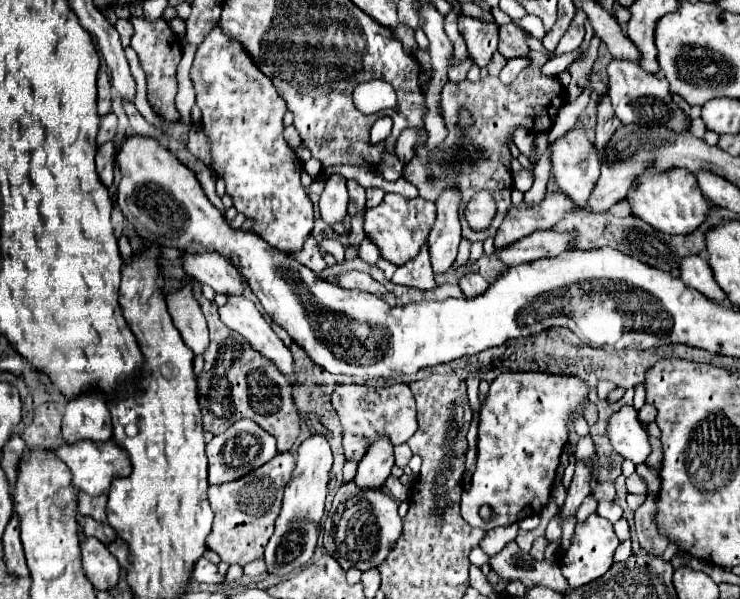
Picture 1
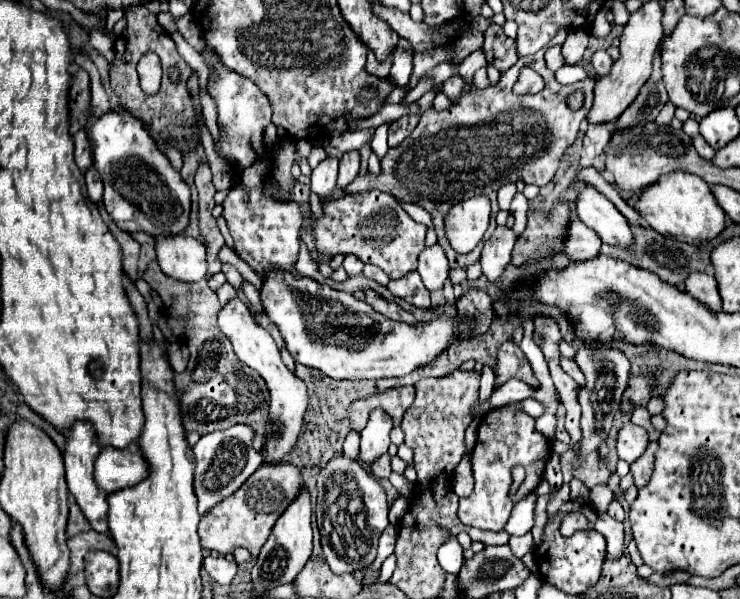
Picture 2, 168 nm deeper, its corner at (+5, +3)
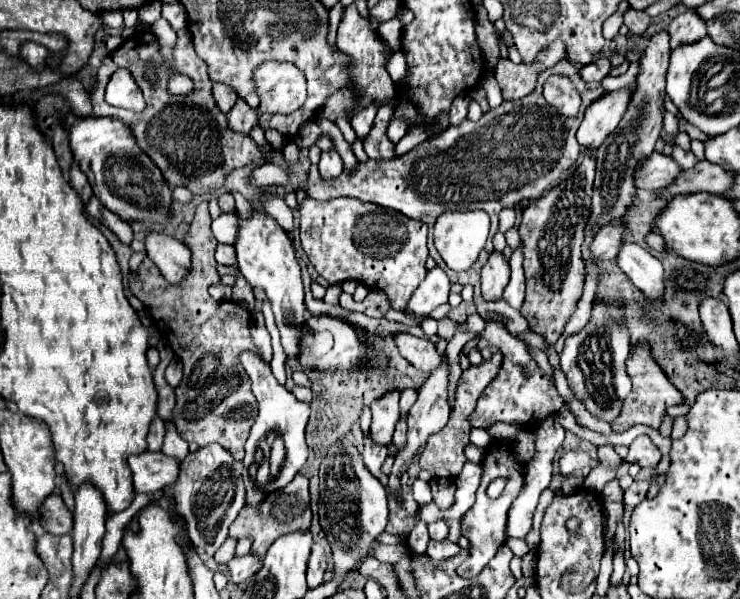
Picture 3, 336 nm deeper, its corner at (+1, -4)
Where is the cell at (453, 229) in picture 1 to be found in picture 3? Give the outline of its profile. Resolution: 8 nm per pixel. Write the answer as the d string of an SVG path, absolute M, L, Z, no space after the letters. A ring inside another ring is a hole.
M434 267L428 271L428 275L420 283L420 287L414 291L406 309L418 313L420 317L426 317L436 307L440 307L442 303L448 301L448 293L450 293L450 279L448 279L446 271L440 267Z

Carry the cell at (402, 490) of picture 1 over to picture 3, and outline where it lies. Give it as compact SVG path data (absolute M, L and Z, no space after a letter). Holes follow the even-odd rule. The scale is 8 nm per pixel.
M366 439L366 445L364 445L364 463L370 469L370 473L380 479L383 486L388 484L388 475L382 473L382 463L384 463L386 457L388 457L388 449L386 447L378 447L370 439Z

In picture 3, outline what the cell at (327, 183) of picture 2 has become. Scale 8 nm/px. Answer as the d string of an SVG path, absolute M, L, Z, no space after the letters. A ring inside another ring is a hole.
M334 149L328 151L328 153L322 153L318 167L320 167L320 175L322 175L324 181L332 181L344 171L342 169L342 159Z

